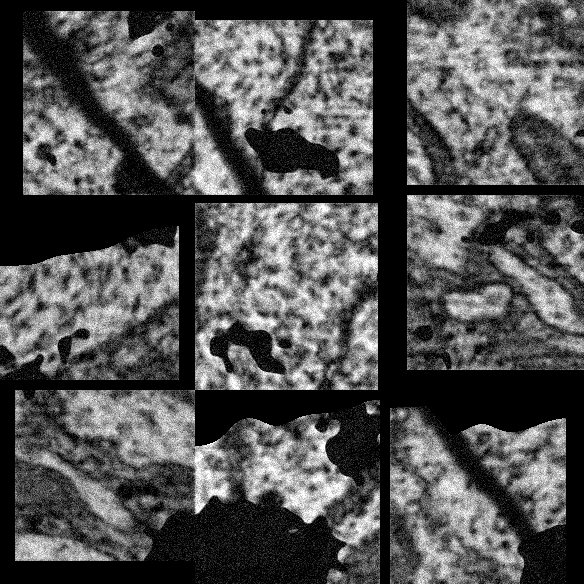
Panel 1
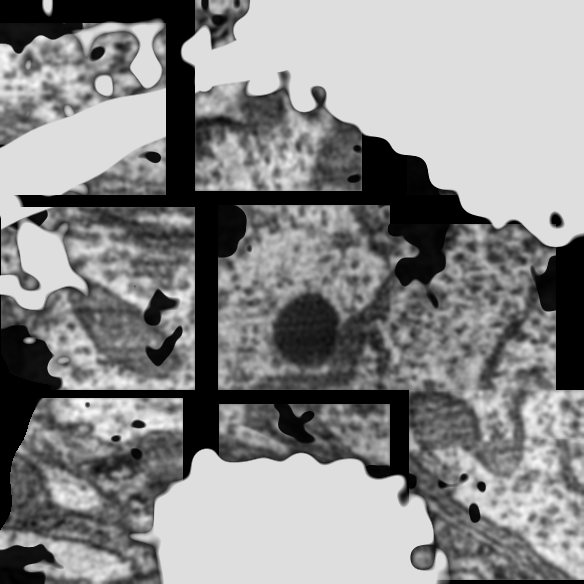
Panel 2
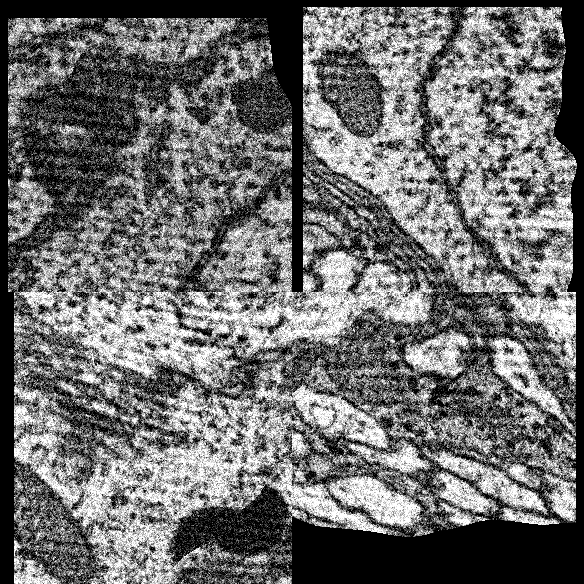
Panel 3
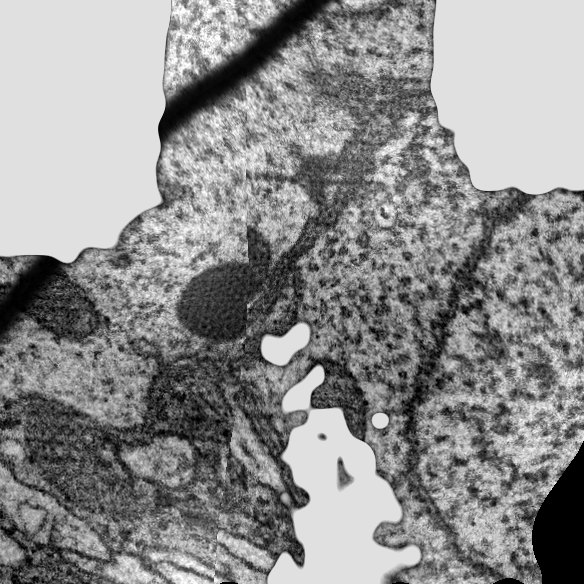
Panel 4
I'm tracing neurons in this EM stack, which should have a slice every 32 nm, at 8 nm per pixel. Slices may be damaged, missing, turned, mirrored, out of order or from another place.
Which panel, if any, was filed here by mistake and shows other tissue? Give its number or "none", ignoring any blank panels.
none

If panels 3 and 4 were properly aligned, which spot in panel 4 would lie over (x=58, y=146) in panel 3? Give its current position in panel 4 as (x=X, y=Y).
(x=310, y=148)

